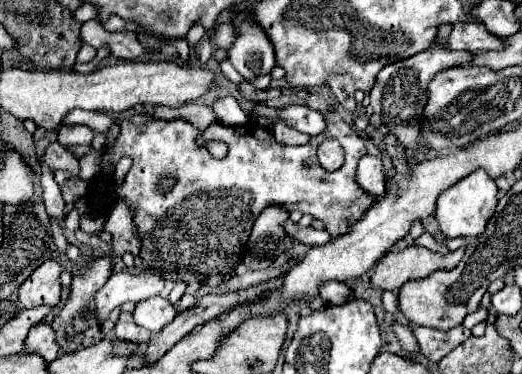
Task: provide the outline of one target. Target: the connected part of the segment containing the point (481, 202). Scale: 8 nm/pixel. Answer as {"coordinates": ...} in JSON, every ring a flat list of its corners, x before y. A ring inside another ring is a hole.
{"coordinates":[[474,170,472,174,468,174,466,178,458,180,454,186,450,186,448,190,440,192,438,202,436,202,436,220,438,220,438,228,440,228,442,236,448,236,448,238,480,236,484,232,488,220,496,212,496,204,498,204,496,194,498,194,498,186,484,170]]}

